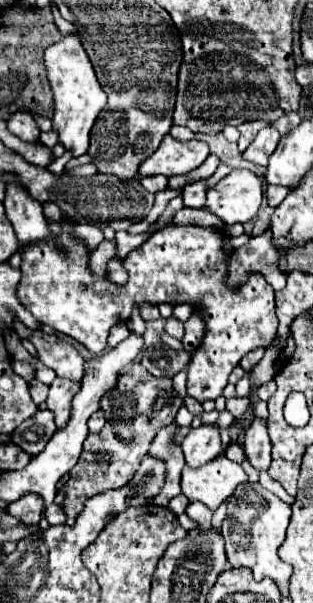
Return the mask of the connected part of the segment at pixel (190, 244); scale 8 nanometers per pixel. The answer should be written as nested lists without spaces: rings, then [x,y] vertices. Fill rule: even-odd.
[[[183,196],[173,198],[151,226],[151,232],[155,234],[151,234],[147,242],[123,260],[129,272],[129,282],[125,286],[115,286],[105,276],[97,278],[87,270],[89,252],[83,242],[69,236],[69,228],[73,224],[63,222],[61,240],[67,254],[57,252],[53,238],[23,248],[23,276],[17,286],[17,298],[41,324],[75,338],[93,354],[105,350],[111,326],[119,324],[119,320],[127,322],[133,306],[141,306],[143,302],[193,304],[195,310],[203,314],[207,334],[203,344],[193,352],[193,360],[187,370],[187,394],[199,402],[205,402],[223,396],[231,370],[247,352],[259,346],[267,348],[275,338],[275,290],[261,274],[251,274],[247,284],[237,290],[229,290],[225,286],[225,278],[231,252],[223,252],[223,234],[215,228],[169,226],[175,212],[181,208]]]

